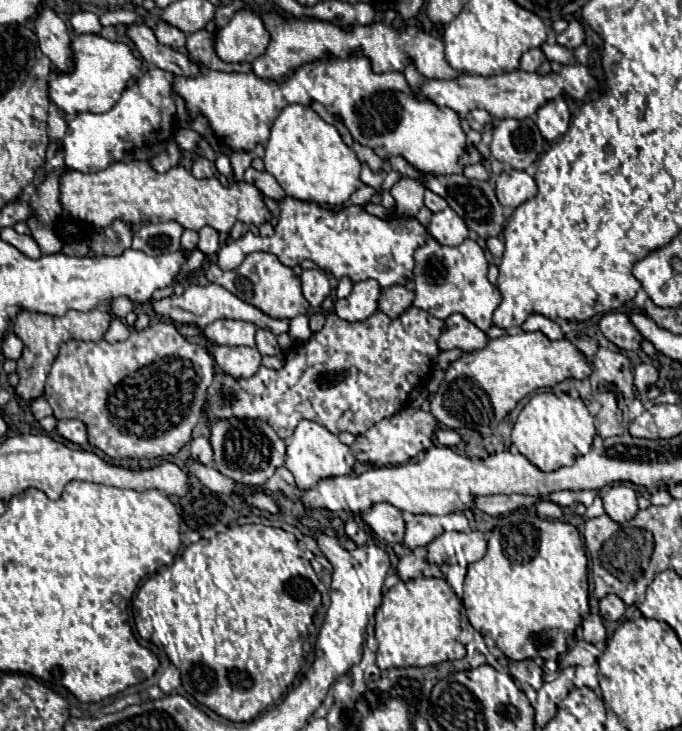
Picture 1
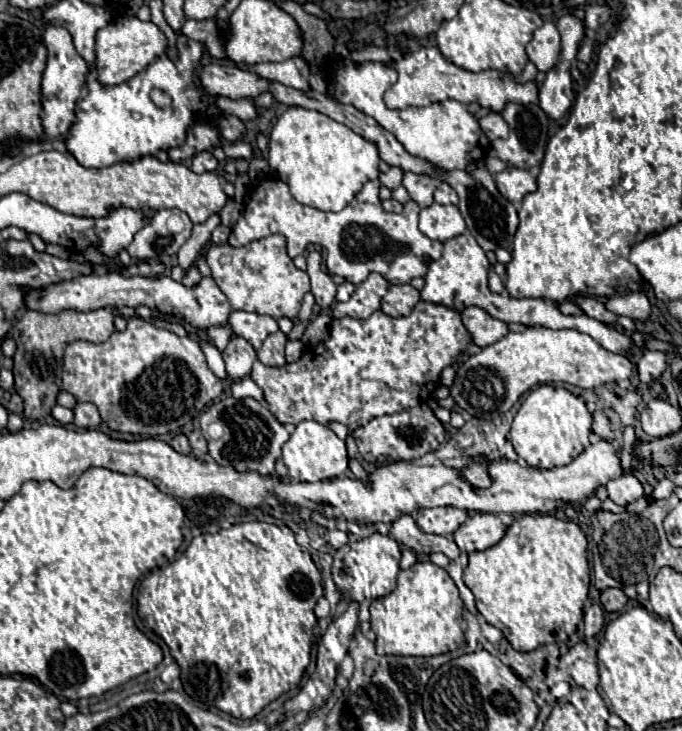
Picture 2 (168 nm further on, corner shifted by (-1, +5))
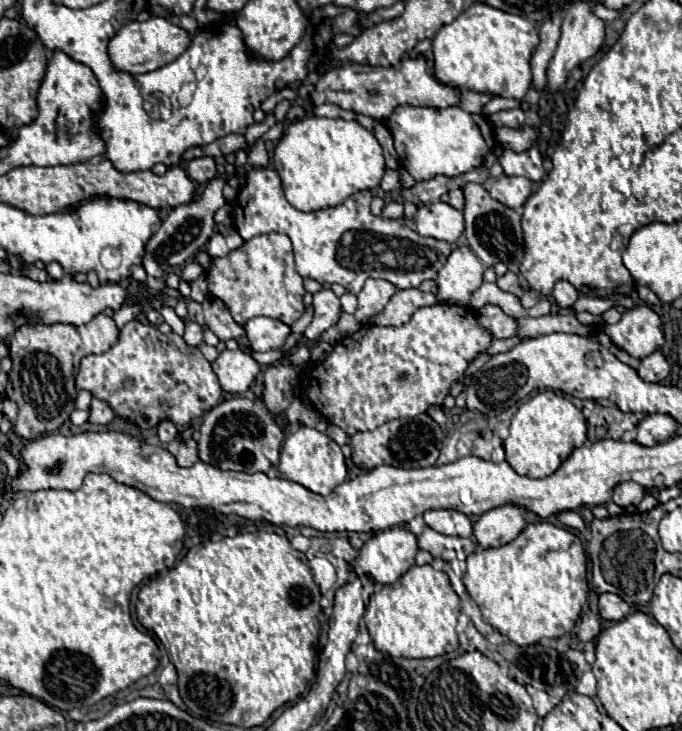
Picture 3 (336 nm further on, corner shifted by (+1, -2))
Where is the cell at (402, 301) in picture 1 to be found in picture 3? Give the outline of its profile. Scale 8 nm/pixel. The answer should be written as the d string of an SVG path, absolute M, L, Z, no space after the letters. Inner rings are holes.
M401 289L397 291L387 307L375 315L373 323L375 325L393 325L393 327L401 327L403 323L407 323L411 319L411 315L427 305L435 305L437 297L433 293L423 293L419 289Z

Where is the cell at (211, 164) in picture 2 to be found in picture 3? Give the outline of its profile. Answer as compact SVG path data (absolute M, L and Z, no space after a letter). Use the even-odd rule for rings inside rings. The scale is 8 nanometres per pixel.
M199 157L199 159L189 161L187 173L189 173L189 177L191 177L193 181L197 181L197 183L207 183L207 181L211 181L211 179L217 175L213 157Z

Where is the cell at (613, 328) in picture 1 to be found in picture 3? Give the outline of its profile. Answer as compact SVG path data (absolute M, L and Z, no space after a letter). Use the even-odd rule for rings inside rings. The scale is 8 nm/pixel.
M557 281L551 295L559 307L571 307L575 303L575 299L579 297L577 289L569 281Z

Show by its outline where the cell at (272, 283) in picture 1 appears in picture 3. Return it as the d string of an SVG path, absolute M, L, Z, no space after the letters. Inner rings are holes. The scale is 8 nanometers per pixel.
M259 235L229 255L211 259L207 283L209 295L221 299L239 325L245 325L249 319L259 315L267 315L283 321L285 325L293 325L305 309L303 277L295 269L293 249L287 235Z

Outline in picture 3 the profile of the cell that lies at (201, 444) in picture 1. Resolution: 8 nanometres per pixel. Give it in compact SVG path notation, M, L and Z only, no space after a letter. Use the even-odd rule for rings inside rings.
M193 439L181 443L179 449L177 449L177 453L175 453L175 459L177 459L177 465L181 465L181 467L191 467L193 463L197 463L199 461L197 443Z

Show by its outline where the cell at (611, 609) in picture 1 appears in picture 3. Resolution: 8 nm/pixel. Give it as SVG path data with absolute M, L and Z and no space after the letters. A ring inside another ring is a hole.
M601 593L599 595L599 613L607 621L621 621L629 613L629 605L613 593Z

